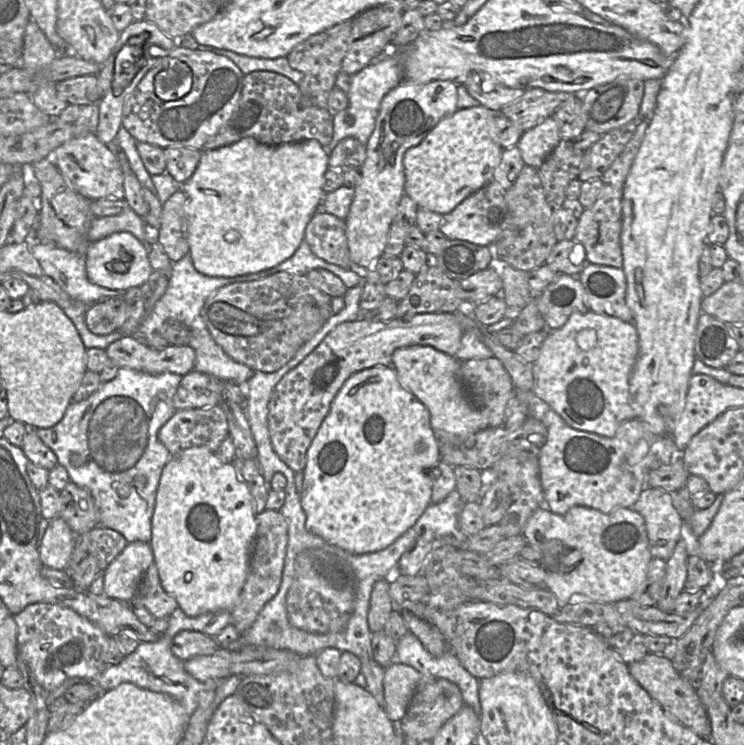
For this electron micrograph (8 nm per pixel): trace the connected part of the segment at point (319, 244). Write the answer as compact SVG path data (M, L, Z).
M323 211L314 213L306 226L304 240L317 257L344 269L353 269L345 220Z

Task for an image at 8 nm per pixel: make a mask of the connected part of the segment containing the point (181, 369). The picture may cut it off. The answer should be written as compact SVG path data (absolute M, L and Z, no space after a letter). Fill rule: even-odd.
M135 336L122 337L105 351L117 366L152 375L174 373L184 376L194 370L196 360L195 351L188 345L169 345L156 350Z

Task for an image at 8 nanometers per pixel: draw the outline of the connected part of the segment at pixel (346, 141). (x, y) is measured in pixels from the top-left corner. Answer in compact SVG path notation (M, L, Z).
M353 137L341 139L331 151L328 159L329 168L341 171L360 170L367 156L366 145Z

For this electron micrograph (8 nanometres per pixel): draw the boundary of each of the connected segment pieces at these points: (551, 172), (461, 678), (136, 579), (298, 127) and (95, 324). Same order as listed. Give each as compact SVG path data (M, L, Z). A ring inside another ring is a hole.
M561 139L557 147L538 168L547 202L552 209L558 209L563 206L566 199L565 190L572 180L578 179L584 154L585 151L579 149L572 140Z
M408 631L397 641L391 663L406 664L415 668L422 676L444 678L456 684L461 690L465 705L481 715L480 680L461 664L449 647L441 657L435 657L425 649L416 635Z
M128 543L104 571L104 594L122 602L131 601L152 563L154 554L150 543Z
M253 71L244 75L243 88L239 106L232 118L210 138L202 150L214 150L233 144L242 138L252 137L266 145L279 145L298 142L306 139L317 140L322 146L327 146L333 136L333 115L329 108L319 108L311 105L299 89L299 86L287 77L270 71Z
M109 298L94 304L85 314L88 329L96 335L109 335L126 322L129 304L120 298Z

